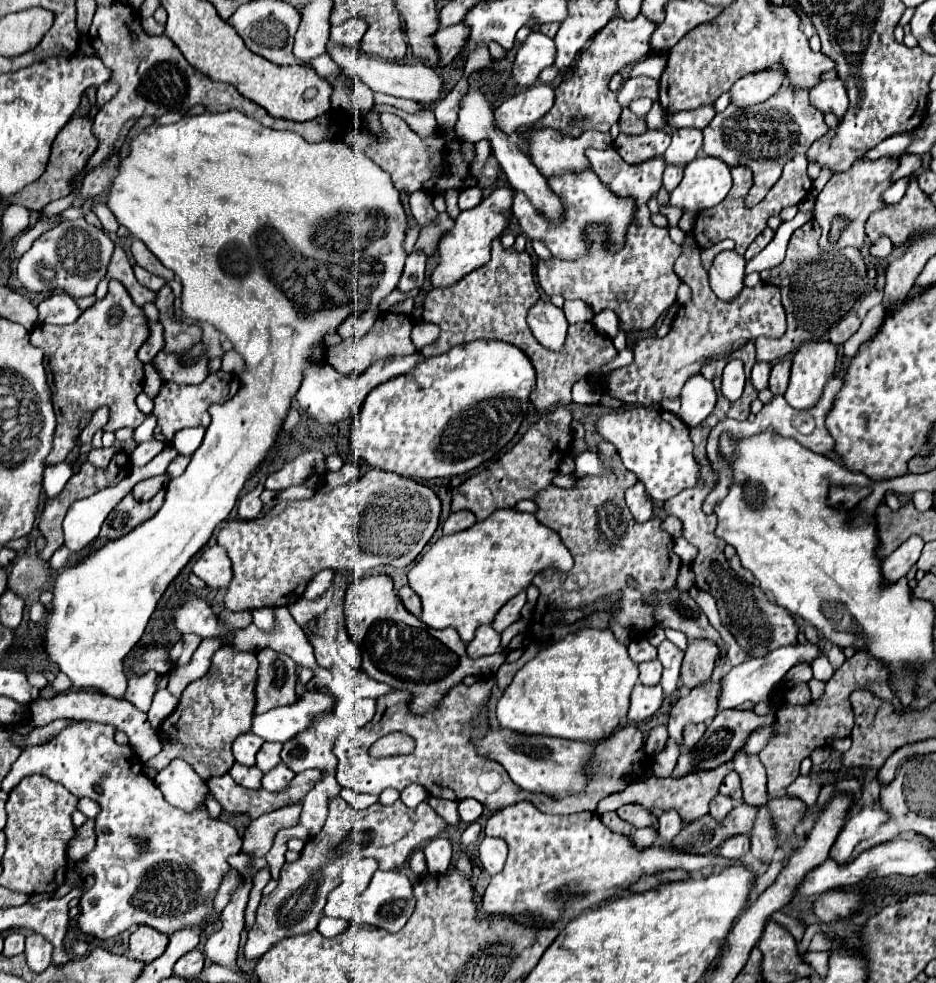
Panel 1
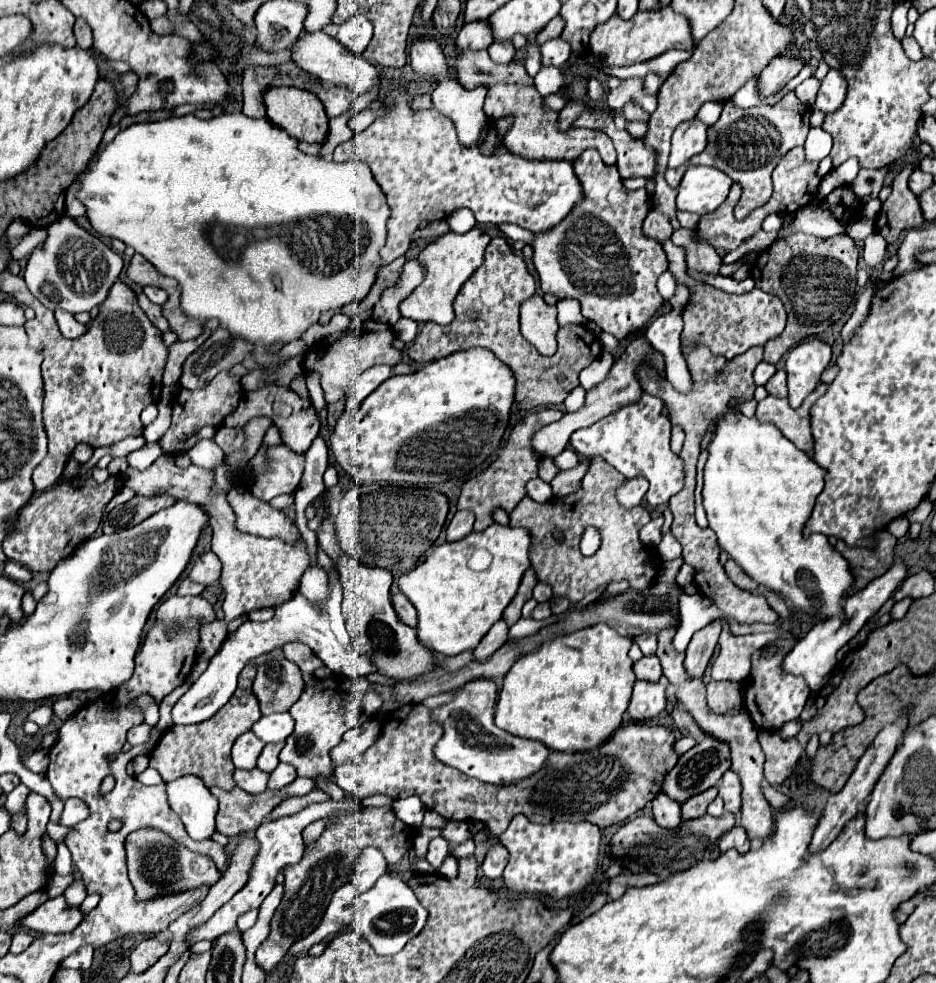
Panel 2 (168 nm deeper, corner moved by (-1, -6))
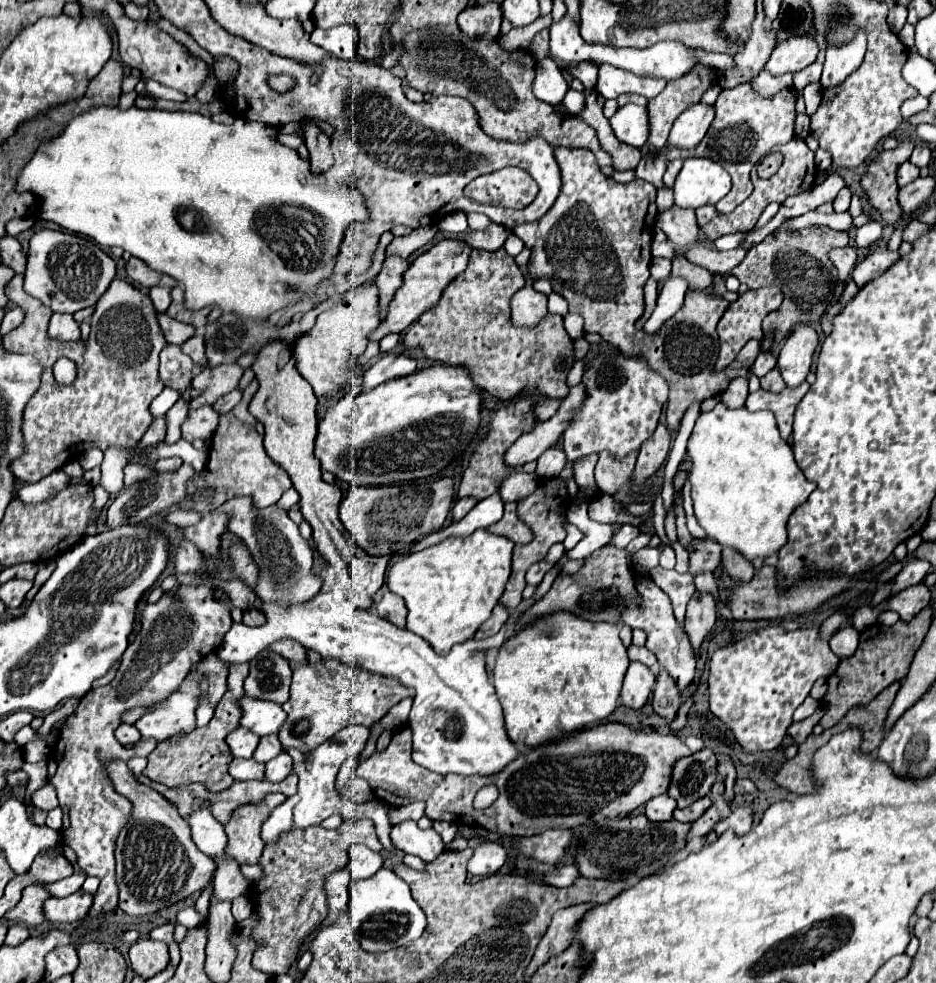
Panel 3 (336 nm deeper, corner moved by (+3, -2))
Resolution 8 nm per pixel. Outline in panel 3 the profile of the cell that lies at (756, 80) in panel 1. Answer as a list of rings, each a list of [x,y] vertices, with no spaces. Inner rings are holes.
[[[810,33],[794,35],[774,49],[766,63],[766,71],[772,75],[784,75],[784,73],[796,73],[804,67],[812,65],[818,57],[818,47]]]

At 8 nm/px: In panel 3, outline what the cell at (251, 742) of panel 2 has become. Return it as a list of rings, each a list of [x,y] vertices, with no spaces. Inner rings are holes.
[[[238,727],[226,737],[226,743],[228,743],[228,747],[230,747],[234,757],[250,759],[254,749],[256,749],[256,745],[258,745],[258,739],[260,737],[256,733],[252,733],[252,731],[244,729],[244,727]]]

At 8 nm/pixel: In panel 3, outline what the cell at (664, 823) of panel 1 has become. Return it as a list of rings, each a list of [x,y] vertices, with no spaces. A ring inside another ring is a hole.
[[[664,793],[664,795],[658,795],[646,803],[646,817],[654,823],[670,821],[674,809],[676,809],[676,801]]]

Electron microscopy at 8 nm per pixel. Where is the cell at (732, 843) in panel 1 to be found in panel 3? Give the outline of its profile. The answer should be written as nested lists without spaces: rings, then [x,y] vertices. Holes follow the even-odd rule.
[[[736,807],[726,819],[720,819],[714,825],[716,835],[722,835],[722,831],[726,829],[734,829],[738,835],[748,833],[752,827],[752,809],[750,807]]]

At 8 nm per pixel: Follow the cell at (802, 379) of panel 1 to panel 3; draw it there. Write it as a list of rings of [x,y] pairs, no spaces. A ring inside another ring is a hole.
[[[798,325],[786,337],[786,343],[778,355],[778,369],[788,387],[798,387],[806,379],[816,347],[818,335],[810,325]]]

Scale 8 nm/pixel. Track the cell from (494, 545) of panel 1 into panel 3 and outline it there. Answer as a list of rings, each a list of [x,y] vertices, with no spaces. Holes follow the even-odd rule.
[[[478,529],[468,537],[448,537],[434,547],[394,563],[388,571],[386,585],[406,601],[406,629],[420,635],[440,655],[446,655],[452,645],[474,637],[476,629],[490,617],[492,607],[500,601],[510,577],[512,549],[512,541]]]

